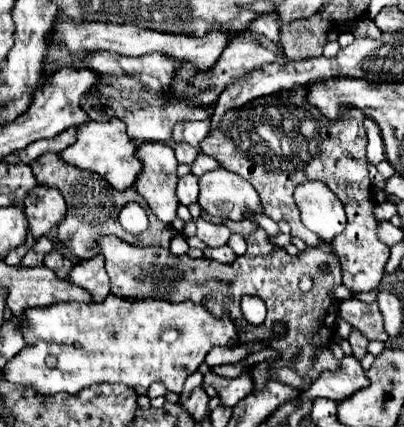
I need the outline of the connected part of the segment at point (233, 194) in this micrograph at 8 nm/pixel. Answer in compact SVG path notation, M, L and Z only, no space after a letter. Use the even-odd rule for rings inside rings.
M219 167L219 169L213 169L213 171L207 171L205 175L199 177L199 187L201 187L201 193L199 193L199 205L203 207L203 211L207 211L209 215L213 217L227 217L227 219L233 219L233 221L241 221L245 217L245 211L249 209L251 211L251 221L257 223L259 227L263 227L263 231L267 235L277 235L279 233L279 227L273 219L269 219L265 213L263 213L263 207L261 207L261 199L257 195L257 191L251 187L251 183L247 183L243 177Z

